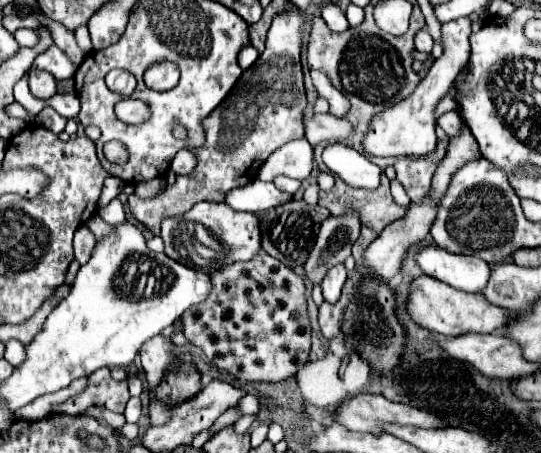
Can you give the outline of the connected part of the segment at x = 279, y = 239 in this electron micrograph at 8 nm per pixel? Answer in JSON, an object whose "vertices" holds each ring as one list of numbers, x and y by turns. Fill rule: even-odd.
{"vertices":[[292,200,282,206,276,206,260,216,260,236,262,236,262,250,274,256,276,260,284,262,288,268,304,266,308,254,312,252,322,222,330,216,330,212,322,206,308,206,304,200]]}

